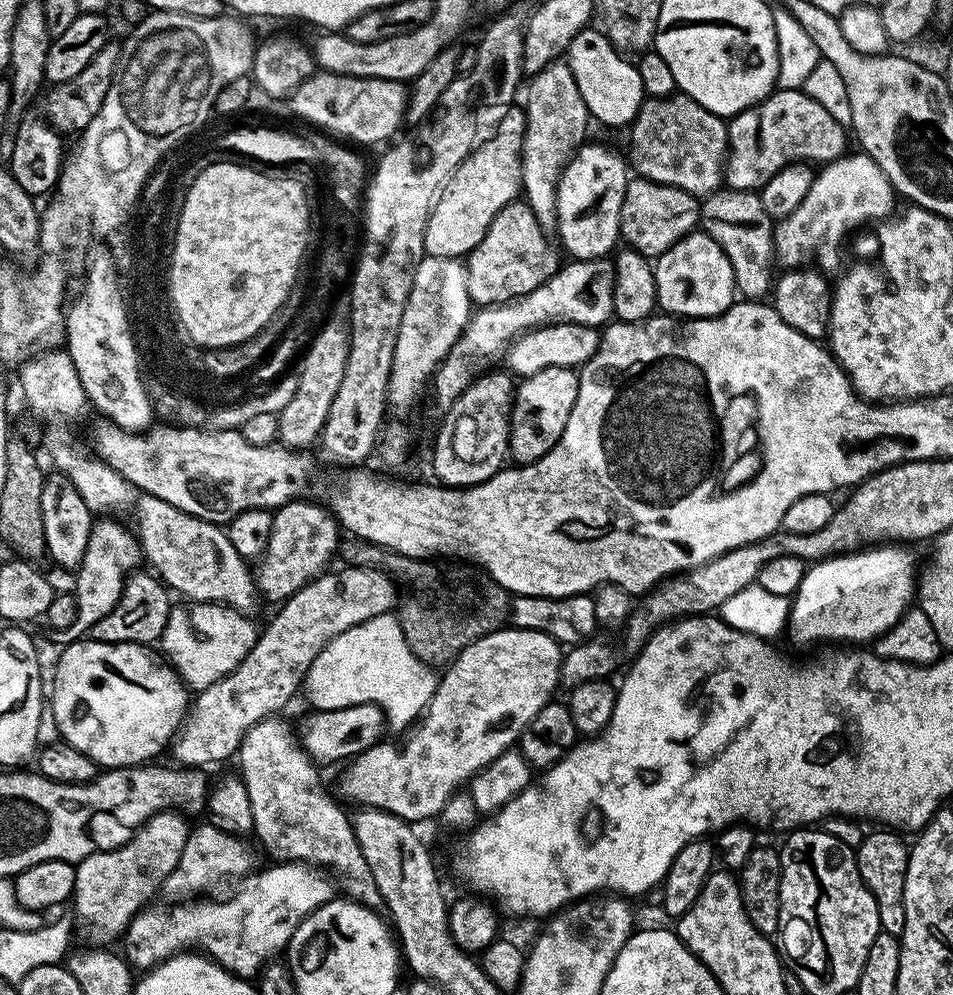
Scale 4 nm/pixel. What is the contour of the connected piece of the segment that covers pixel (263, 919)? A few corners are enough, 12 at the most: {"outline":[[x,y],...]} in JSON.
{"outline":[[299,862],[243,877],[229,900],[137,912],[122,937],[136,970],[195,950],[259,977],[333,899]]}

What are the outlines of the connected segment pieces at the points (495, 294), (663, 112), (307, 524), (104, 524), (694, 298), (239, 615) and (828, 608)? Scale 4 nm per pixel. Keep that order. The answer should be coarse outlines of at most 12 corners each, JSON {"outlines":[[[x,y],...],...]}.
{"outlines":[[[517,198],[466,257],[473,305],[538,290],[561,253]],[[688,96],[645,99],[637,177],[697,198],[725,183],[728,125]],[[308,498],[275,509],[256,591],[288,600],[323,576],[342,529]],[[116,518],[90,530],[75,569],[71,642],[118,602],[142,564],[140,541]],[[702,230],[655,257],[656,302],[720,316],[738,293],[730,258]],[[222,604],[173,607],[160,635],[189,689],[229,676],[258,628]],[[911,547],[815,561],[791,597],[796,644],[864,646],[918,592]]]}

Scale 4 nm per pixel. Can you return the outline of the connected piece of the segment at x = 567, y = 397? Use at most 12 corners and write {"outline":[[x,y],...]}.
{"outline":[[562,366],[515,385],[508,451],[533,464],[560,441],[579,375]]}

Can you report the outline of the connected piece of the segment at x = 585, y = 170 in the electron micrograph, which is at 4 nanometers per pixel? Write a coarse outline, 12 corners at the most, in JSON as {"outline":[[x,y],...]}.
{"outline":[[585,142],[558,182],[555,231],[572,260],[617,247],[630,168]]}

